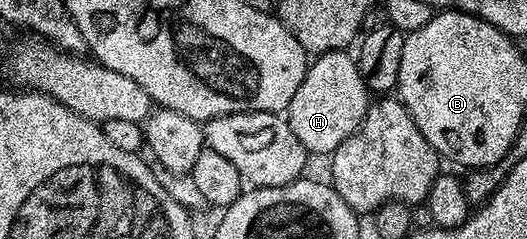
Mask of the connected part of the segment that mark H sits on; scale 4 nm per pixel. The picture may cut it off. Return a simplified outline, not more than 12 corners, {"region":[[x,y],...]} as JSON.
{"region":[[316,56],[287,112],[306,152],[355,133],[371,92],[356,58]]}

